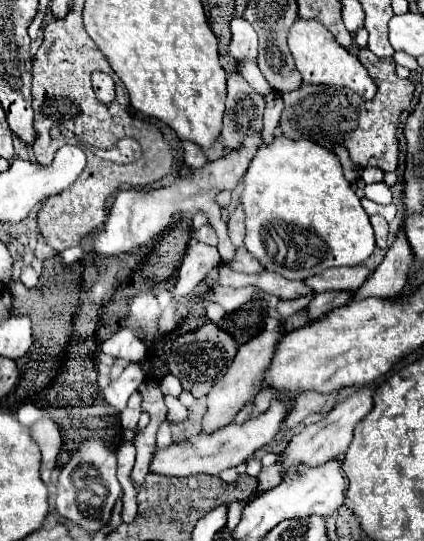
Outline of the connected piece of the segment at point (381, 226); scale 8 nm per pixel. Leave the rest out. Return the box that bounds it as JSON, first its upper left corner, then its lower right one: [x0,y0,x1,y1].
[371,216,389,248]

